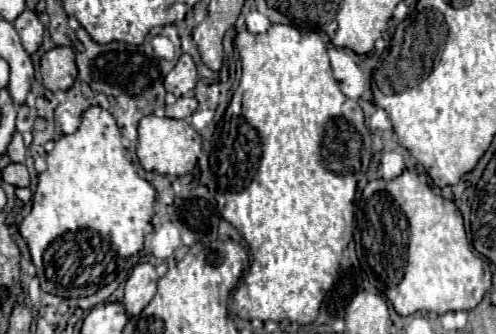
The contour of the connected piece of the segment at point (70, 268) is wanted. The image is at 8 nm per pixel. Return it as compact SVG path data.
M102 107L88 109L82 115L78 131L62 135L56 141L56 147L48 153L46 163L48 169L40 173L38 189L32 197L32 211L19 226L19 233L30 247L42 291L66 299L90 297L104 285L112 283L126 259L142 249L144 231L154 215L156 191L134 171L128 151L122 145L120 129L114 117Z

